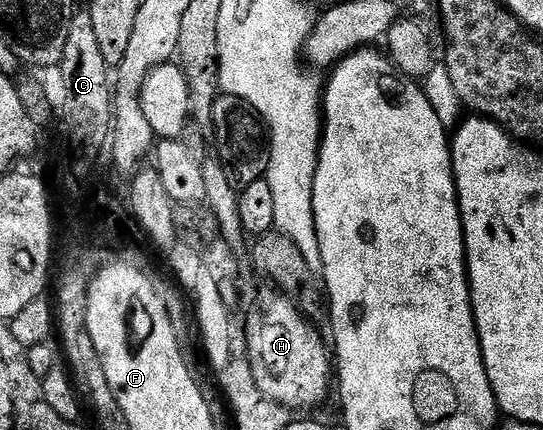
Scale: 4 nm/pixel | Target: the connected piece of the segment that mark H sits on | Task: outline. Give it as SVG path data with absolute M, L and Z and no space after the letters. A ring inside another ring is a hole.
M266 288L267 290L263 290L259 295L255 298L255 303L252 304L251 307L247 310L247 351L245 351L245 357L247 363L251 366L251 371L253 372L253 380L257 384L257 388L261 388L261 392L263 395L268 398L271 402L276 402L279 406L286 406L288 411L295 412L295 410L311 410L314 406L319 406L323 401L327 398L327 389L332 389L333 386L333 358L329 353L329 346L323 343L323 338L318 334L317 331L314 330L313 327L310 326L309 323L303 319L304 311L300 309L298 305L297 307L291 303L292 299L288 297L288 295L280 292L275 288Z

